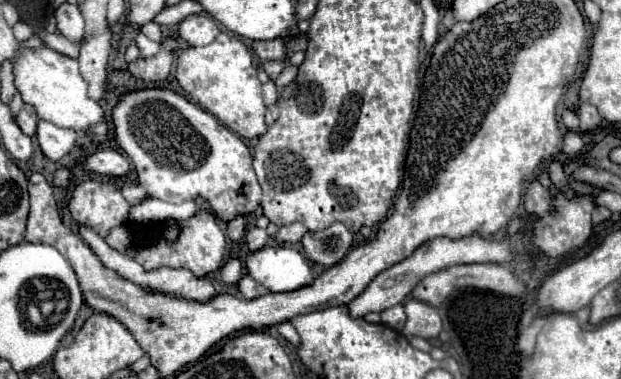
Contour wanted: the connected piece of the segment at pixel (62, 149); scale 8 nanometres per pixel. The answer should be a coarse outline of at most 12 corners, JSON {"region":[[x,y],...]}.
{"region":[[38,122],[42,154],[58,162],[76,144],[76,132]]}

